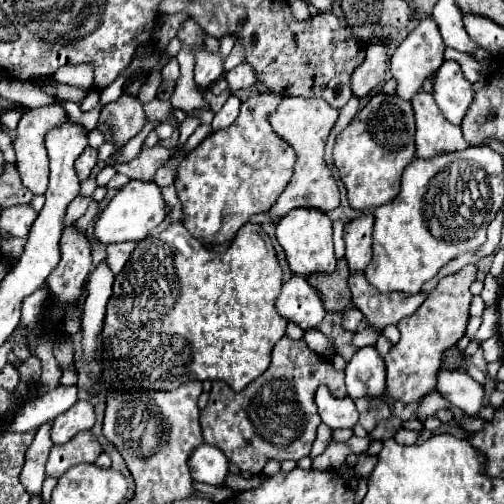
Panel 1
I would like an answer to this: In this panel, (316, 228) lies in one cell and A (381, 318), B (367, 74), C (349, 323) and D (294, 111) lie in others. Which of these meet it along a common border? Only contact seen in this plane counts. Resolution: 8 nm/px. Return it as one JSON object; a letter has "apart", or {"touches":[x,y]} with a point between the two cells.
{"A":"apart","B":"apart","C":"apart","D":{"touches":[305,207]}}

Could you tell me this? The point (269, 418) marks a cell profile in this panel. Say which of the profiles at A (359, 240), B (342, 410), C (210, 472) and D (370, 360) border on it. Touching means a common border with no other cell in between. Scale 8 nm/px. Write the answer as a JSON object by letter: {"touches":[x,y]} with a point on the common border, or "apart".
{"A":"apart","B":{"touches":[330,393]},"C":{"touches":[219,450]},"D":{"touches":[345,383]}}

